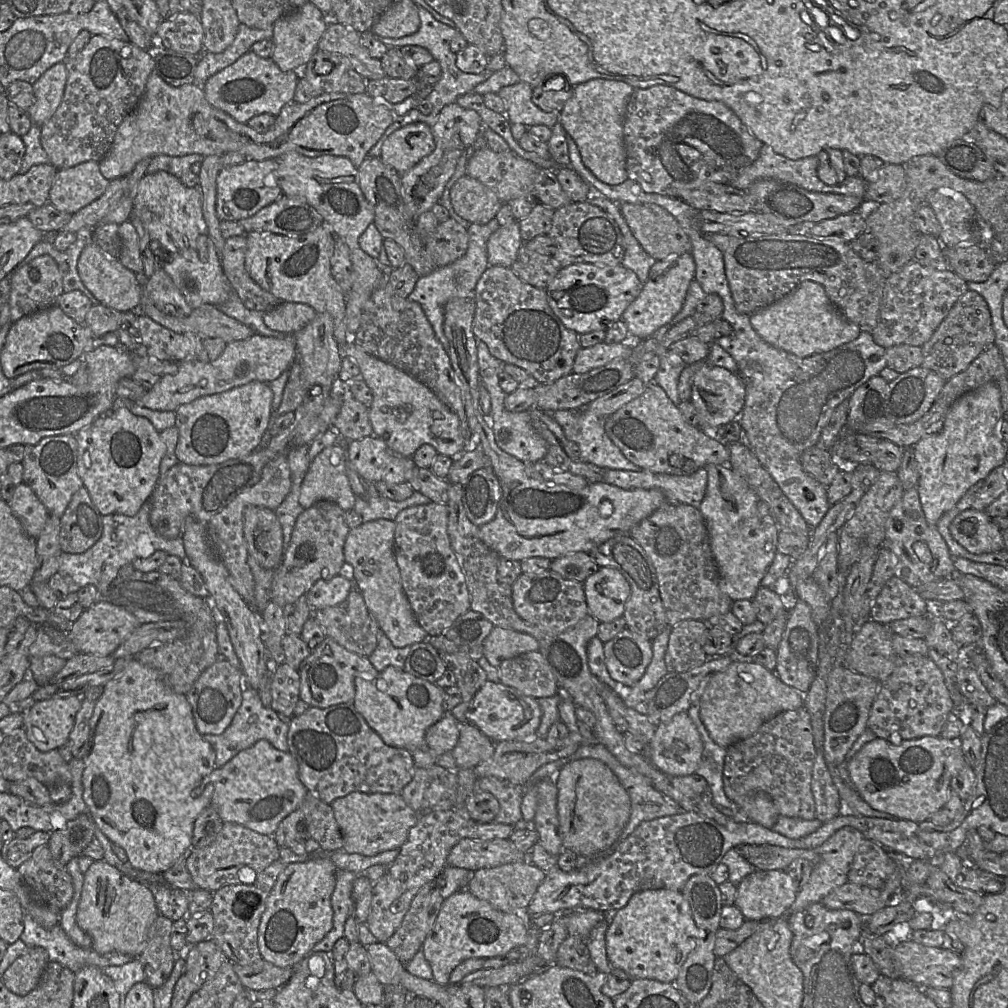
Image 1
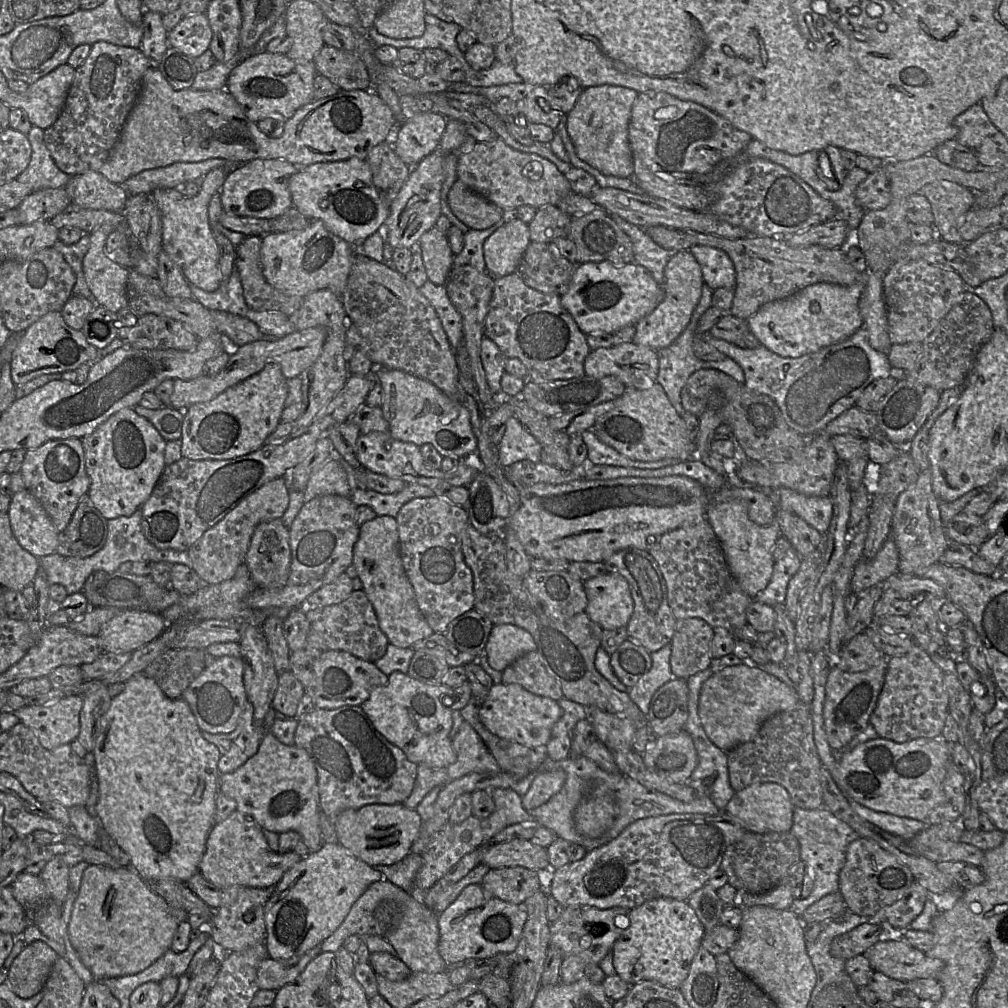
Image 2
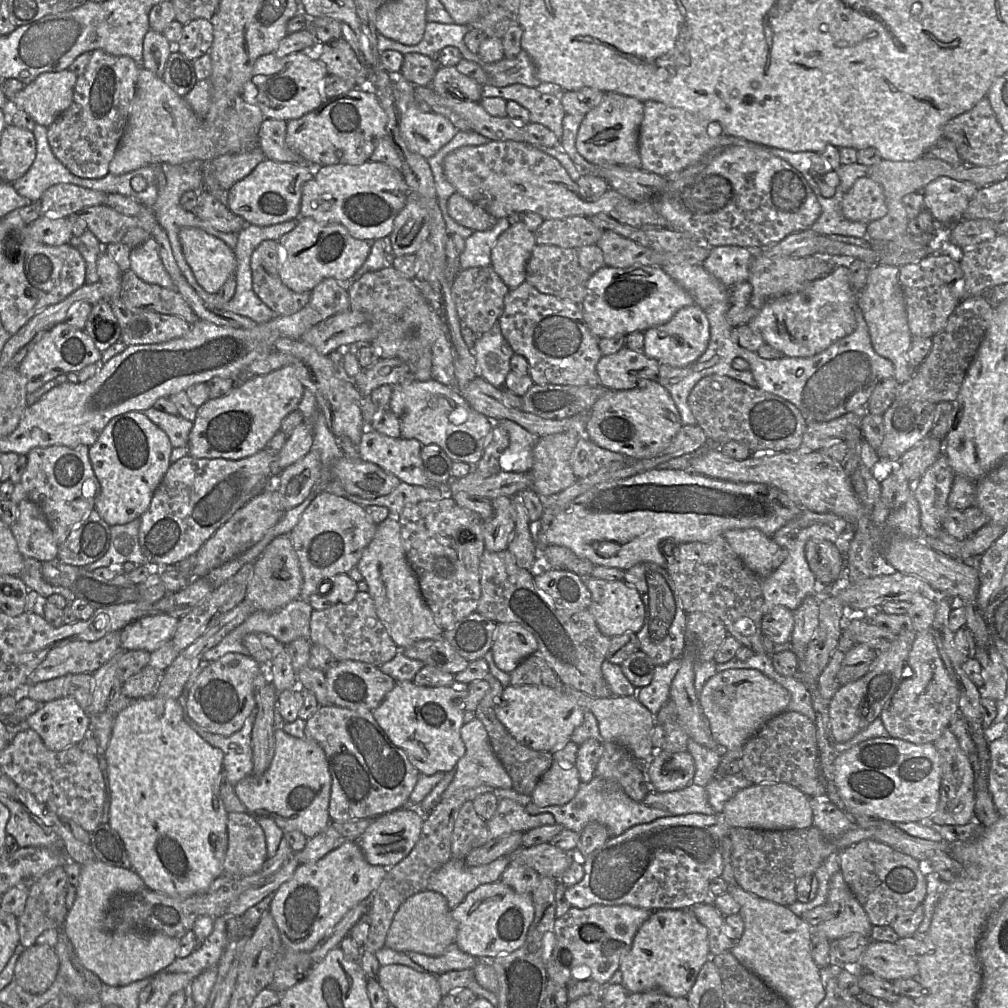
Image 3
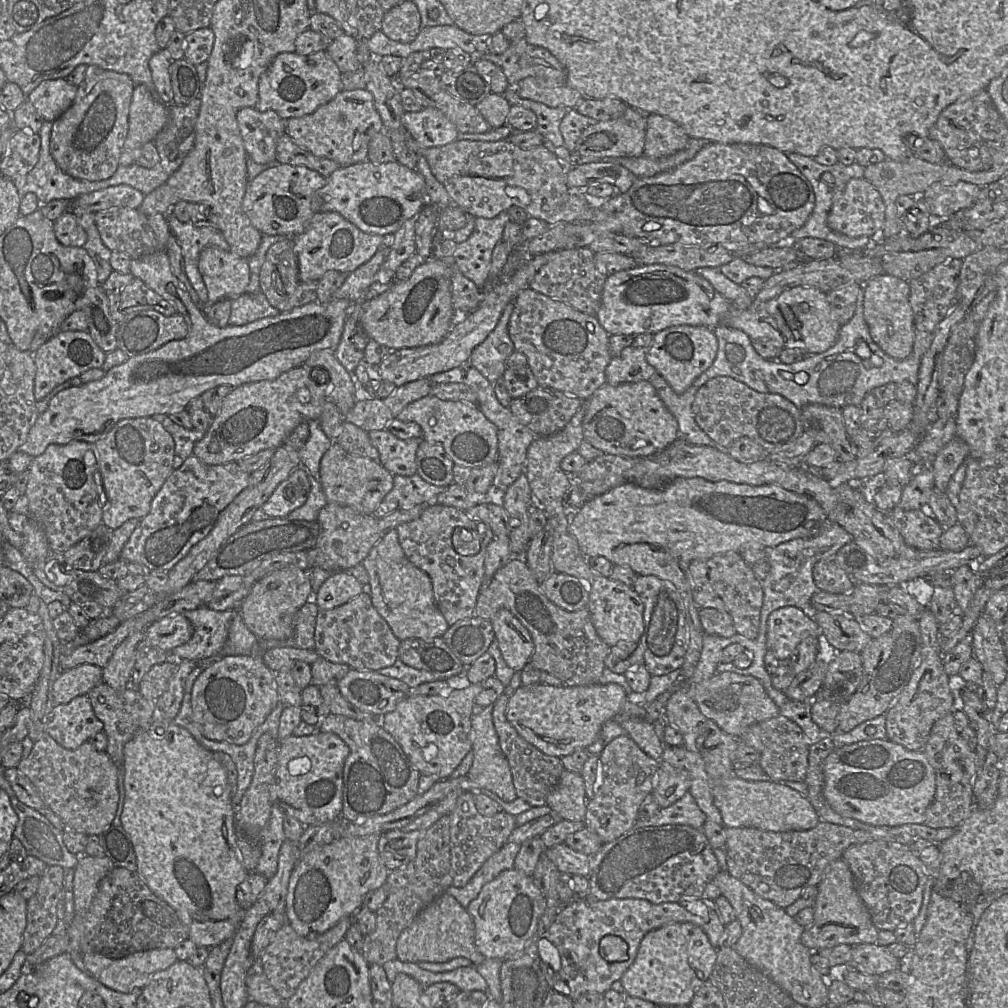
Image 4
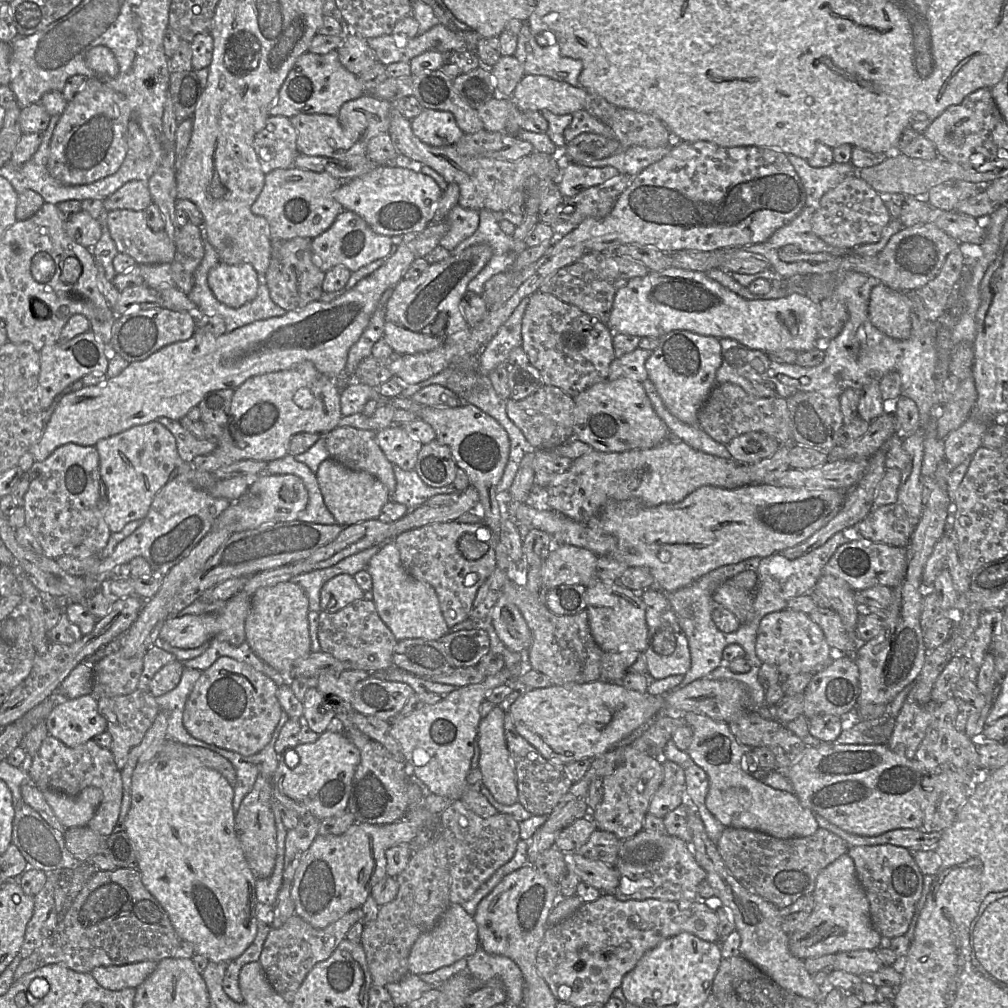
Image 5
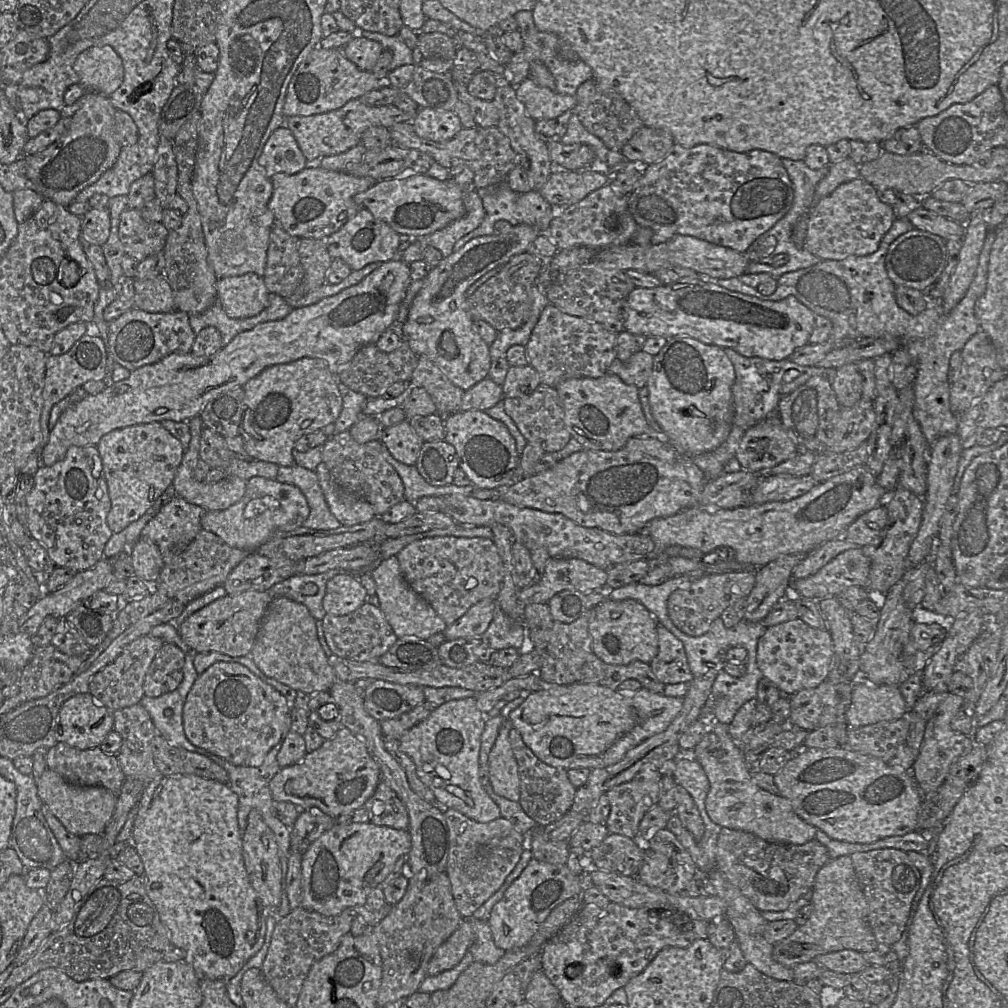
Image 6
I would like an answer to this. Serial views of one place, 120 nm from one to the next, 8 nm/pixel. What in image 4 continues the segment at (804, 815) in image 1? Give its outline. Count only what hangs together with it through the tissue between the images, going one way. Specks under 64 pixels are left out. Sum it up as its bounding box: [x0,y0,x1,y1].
[739,716,810,782]

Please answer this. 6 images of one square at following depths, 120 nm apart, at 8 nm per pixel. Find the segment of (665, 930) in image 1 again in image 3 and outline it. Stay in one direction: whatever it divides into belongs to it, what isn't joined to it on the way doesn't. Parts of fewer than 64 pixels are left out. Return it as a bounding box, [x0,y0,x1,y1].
[619,909,710,997]

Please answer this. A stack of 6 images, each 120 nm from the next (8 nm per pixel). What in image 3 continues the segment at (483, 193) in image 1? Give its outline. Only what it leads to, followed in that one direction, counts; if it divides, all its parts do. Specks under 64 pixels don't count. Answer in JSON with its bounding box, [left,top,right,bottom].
[447,192,497,231]

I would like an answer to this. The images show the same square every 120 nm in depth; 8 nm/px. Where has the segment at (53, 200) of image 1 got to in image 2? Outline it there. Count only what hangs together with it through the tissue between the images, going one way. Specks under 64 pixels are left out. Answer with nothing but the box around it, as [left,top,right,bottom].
[64,170,128,212]

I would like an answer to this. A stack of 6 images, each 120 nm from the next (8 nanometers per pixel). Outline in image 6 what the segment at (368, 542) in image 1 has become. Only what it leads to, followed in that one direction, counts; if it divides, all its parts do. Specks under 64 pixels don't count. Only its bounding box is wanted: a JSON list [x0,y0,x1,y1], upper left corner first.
[370,556,447,640]

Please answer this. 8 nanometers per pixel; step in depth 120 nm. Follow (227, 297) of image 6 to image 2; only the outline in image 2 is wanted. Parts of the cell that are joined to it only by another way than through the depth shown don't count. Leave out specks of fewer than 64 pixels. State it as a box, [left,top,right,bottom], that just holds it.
[151,168,230,291]

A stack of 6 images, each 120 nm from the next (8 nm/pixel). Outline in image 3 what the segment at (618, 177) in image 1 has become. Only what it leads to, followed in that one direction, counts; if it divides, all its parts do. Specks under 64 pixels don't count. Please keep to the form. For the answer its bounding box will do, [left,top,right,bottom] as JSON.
[576,92,644,168]

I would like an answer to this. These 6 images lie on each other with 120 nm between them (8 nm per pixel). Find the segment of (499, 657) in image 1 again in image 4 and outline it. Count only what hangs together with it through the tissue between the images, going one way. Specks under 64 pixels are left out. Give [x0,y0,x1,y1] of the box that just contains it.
[490,608,534,671]

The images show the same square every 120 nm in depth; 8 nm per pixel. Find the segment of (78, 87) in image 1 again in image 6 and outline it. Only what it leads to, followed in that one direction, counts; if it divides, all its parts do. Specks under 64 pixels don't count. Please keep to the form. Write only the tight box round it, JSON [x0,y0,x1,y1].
[26,91,121,207]

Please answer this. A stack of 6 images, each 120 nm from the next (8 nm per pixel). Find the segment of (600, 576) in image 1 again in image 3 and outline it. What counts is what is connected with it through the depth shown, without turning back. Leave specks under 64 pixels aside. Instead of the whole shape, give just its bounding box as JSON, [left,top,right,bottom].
[581,576,645,638]

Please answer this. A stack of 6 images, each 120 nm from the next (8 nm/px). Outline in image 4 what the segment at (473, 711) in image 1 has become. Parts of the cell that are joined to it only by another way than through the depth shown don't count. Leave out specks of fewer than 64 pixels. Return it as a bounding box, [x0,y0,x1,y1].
[506,683,627,758]

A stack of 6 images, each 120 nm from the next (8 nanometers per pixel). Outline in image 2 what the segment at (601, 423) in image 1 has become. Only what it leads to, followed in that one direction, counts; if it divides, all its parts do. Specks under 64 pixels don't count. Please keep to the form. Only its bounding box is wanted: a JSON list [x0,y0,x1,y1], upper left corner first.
[580,429,681,469]

